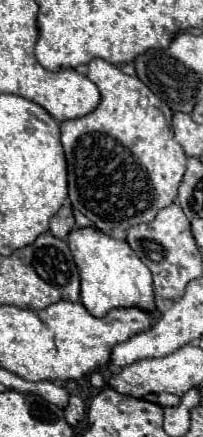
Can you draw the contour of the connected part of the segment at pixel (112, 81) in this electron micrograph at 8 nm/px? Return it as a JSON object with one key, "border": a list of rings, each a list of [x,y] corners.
{"border":[[[94,58],[88,64],[88,78],[98,86],[102,100],[98,108],[84,118],[66,120],[60,124],[60,142],[68,162],[68,198],[76,210],[88,216],[102,232],[114,238],[126,238],[128,228],[152,222],[158,210],[170,206],[178,196],[178,186],[186,170],[186,154],[174,142],[172,126],[162,112],[162,102],[136,76],[124,74],[118,66]]]}

